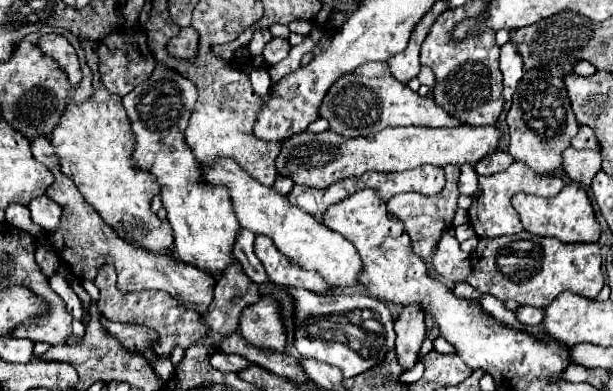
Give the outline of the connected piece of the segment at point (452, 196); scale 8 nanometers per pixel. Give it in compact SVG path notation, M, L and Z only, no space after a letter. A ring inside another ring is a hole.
M447 165L445 171L447 171L447 185L435 197L423 197L421 193L399 193L399 195L395 195L393 199L387 201L387 213L391 213L393 217L403 221L405 231L411 237L413 253L417 253L421 259L431 255L431 249L437 245L441 233L451 227L453 215L457 211L457 197L459 197L457 183L459 183L459 173L461 171L459 171L457 165Z

